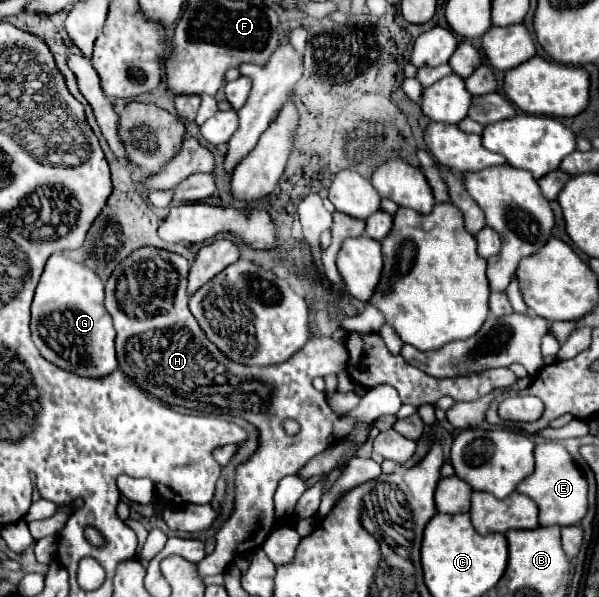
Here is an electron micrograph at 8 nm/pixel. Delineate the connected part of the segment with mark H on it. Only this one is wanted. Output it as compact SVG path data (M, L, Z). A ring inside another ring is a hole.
M142 247L128 255L110 275L108 279L108 295L106 295L106 309L110 311L116 327L116 357L118 367L134 379L134 383L144 389L146 393L158 397L170 407L184 407L194 413L202 415L230 415L240 417L256 427L258 431L258 449L256 453L236 467L234 477L234 509L226 523L216 533L216 549L212 555L204 557L200 563L196 563L196 571L200 577L218 575L224 573L224 569L234 561L236 555L242 555L250 551L252 547L260 547L264 539L272 533L274 525L274 491L278 487L278 481L286 475L294 475L300 467L306 465L308 459L322 453L326 447L334 445L338 439L342 439L354 425L354 419L362 421L374 421L380 415L396 415L400 409L400 397L394 387L390 385L378 385L368 392L368 399L360 401L360 405L352 411L352 415L338 417L326 403L326 397L312 387L314 377L322 377L326 373L336 373L346 367L348 351L340 343L332 341L330 337L312 337L298 353L294 353L286 363L274 365L274 367L246 367L230 361L226 355L222 355L202 333L196 319L192 317L188 309L188 293L186 293L186 275L188 275L190 263L176 255L162 249ZM162 333L162 339L150 337L150 339L136 339L130 341L134 335L158 335ZM284 419L296 419L300 423L298 435L286 435L282 429Z

